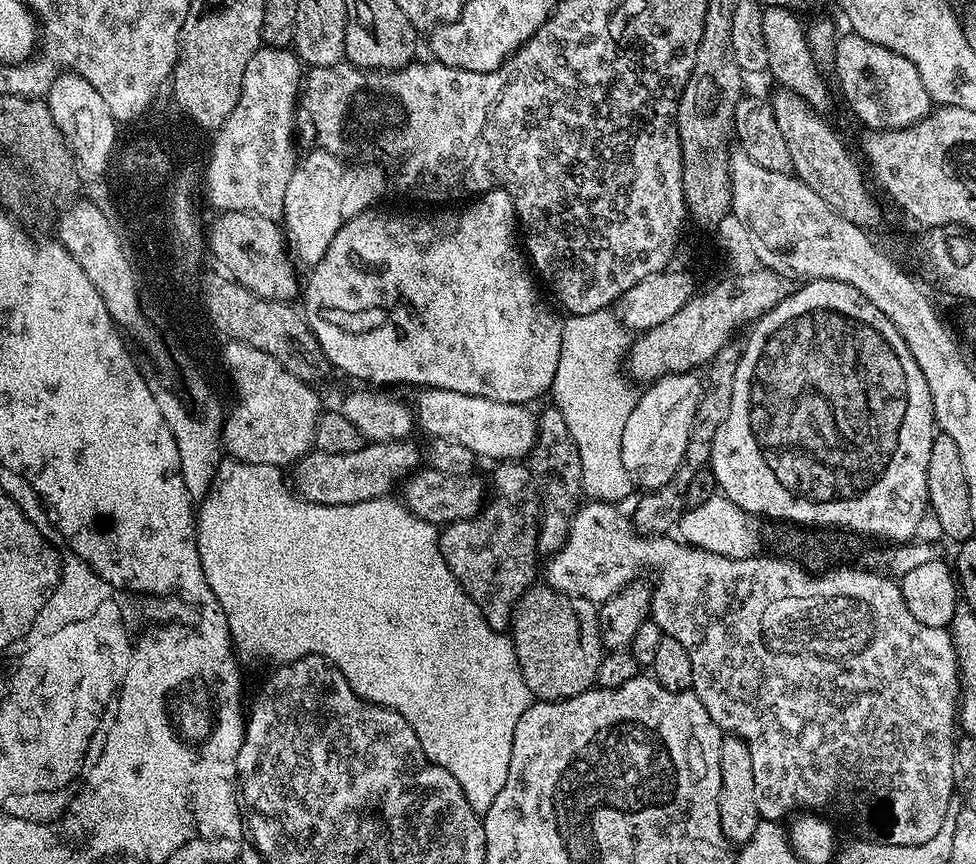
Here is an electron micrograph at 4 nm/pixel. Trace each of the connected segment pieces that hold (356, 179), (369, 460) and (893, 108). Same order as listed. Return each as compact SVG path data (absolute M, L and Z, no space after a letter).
M314 150L292 169L286 182L282 228L290 241L290 256L301 269L311 270L334 242L334 234L360 212L369 211L384 192L384 176L376 168L360 168L356 176L337 153Z
M415 439L395 440L394 442L382 442L381 444L365 443L358 450L350 454L326 454L315 450L296 461L290 472L290 480L295 491L304 499L315 504L326 506L346 506L354 502L370 502L387 497L392 487L399 485L417 471L422 464L422 448L415 444Z
M855 34L841 35L836 42L836 80L840 83L840 92L848 103L848 108L861 120L868 130L885 128L909 128L919 120L925 120L934 105L930 94L926 94L926 86L922 86L922 78L918 70L914 70L914 62L906 62L902 54L894 54L894 50L886 50L886 46L878 46L866 38Z

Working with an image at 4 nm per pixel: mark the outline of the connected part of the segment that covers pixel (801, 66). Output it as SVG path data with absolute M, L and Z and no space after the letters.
M764 8L762 14L762 32L766 34L768 51L768 72L777 80L780 88L789 88L798 98L808 103L809 108L827 113L832 104L832 92L824 81L821 65L817 64L814 54L808 45L808 34L805 21L800 21L792 8Z

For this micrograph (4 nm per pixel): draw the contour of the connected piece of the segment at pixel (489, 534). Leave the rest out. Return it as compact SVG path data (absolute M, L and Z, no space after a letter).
M501 460L493 468L496 469L492 472L492 484L490 480L490 503L472 520L458 520L455 524L447 525L440 532L440 549L442 558L446 558L446 566L450 566L465 594L478 606L478 610L482 610L486 622L490 622L496 632L507 633L516 603L538 580L536 539L540 534L540 497L536 485L532 483L532 471L527 463Z

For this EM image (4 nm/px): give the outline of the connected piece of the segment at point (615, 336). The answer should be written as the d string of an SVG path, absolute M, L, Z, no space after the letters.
M605 310L568 316L563 321L562 350L550 389L551 403L562 414L566 430L578 446L578 458L582 458L584 491L605 504L621 502L634 489L632 476L622 466L622 430L626 430L626 418L638 399L637 385L620 373L620 363L625 363L630 352L630 332L612 314Z

